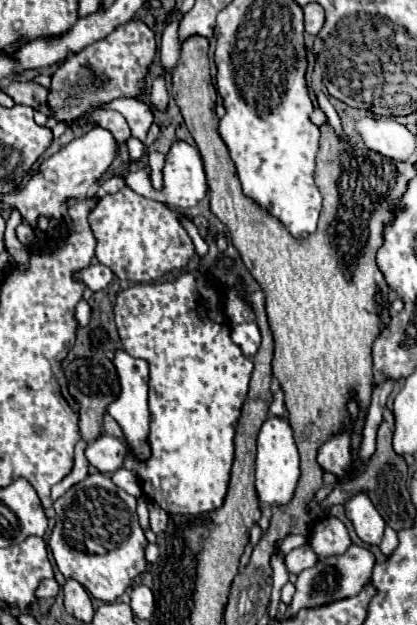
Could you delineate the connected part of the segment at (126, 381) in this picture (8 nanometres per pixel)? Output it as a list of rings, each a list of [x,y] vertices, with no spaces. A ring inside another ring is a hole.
[[[117,350],[113,364],[117,368],[119,380],[121,380],[121,392],[117,396],[117,400],[113,404],[109,404],[107,412],[121,424],[123,434],[127,438],[127,442],[131,444],[131,448],[135,450],[137,456],[147,456],[149,448],[147,448],[147,432],[149,432],[149,408],[147,408],[147,362],[129,356],[125,350]]]

